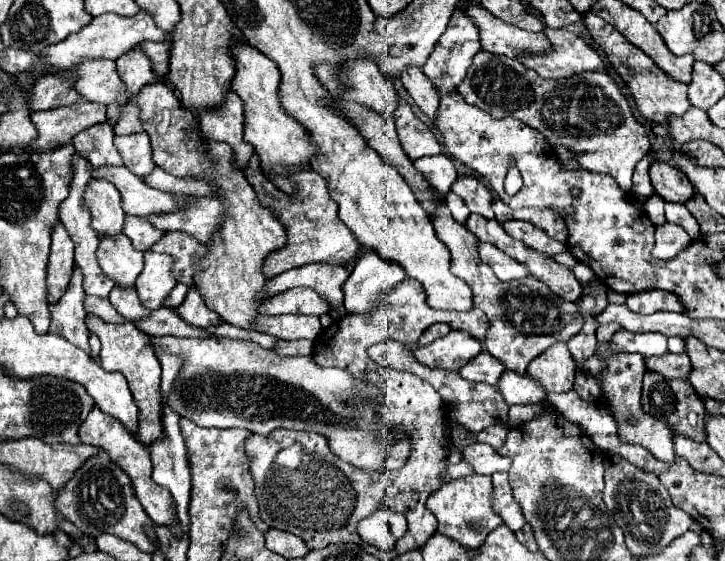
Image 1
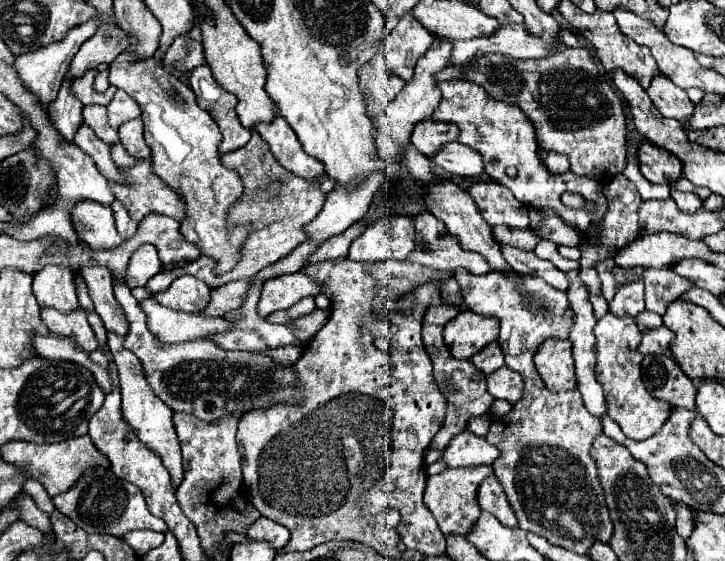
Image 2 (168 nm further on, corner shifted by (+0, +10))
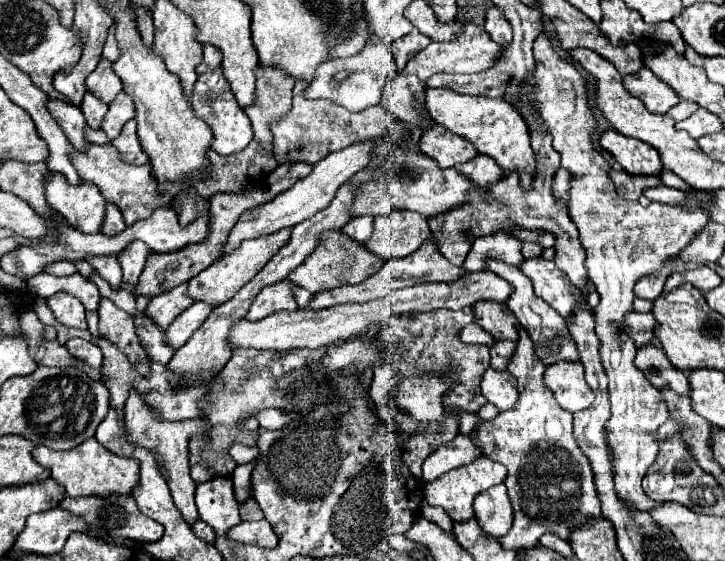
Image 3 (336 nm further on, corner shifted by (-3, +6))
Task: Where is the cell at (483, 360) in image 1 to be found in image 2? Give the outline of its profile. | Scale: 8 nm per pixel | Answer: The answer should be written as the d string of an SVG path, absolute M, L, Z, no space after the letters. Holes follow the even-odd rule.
M492 342L486 348L482 348L478 354L470 358L476 368L480 368L484 374L492 374L494 370L502 368L504 364L504 354L500 350L500 342Z

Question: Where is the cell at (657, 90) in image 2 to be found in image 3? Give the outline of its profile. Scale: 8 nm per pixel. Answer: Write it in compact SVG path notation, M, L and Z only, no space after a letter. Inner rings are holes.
M641 68L635 76L625 76L623 84L655 114L667 114L679 102L675 90L671 90L671 86L665 86L655 74L651 74L649 68Z

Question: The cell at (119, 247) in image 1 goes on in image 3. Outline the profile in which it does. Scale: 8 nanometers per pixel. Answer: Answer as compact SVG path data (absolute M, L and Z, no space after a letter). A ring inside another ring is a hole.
M51 174L51 182L47 182L47 202L51 202L51 208L55 208L67 222L77 228L83 234L99 234L105 220L105 198L101 196L99 188L93 184L89 186L71 186L61 174Z

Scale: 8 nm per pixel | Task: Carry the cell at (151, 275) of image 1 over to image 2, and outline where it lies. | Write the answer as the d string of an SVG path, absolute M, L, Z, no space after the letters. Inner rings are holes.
M144 244L140 246L132 258L128 260L128 266L126 266L126 276L124 276L124 282L126 286L130 288L136 288L136 286L146 286L146 282L156 276L158 272L162 270L162 262L158 258L158 252L152 244Z

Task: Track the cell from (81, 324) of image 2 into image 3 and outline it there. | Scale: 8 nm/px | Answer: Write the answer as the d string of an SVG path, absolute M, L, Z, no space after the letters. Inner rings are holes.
M71 338L71 340L67 340L65 346L67 346L67 350L69 350L73 356L85 360L89 366L101 368L103 354L101 354L99 346L95 346L93 342L87 342L87 340L83 340L83 338Z

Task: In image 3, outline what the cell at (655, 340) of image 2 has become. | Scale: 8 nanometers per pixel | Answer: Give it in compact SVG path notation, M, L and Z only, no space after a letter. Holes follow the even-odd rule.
M631 312L625 318L623 328L627 330L627 334L635 340L637 346L645 346L649 342L655 340L655 328L657 322L651 314L639 314L639 312Z

